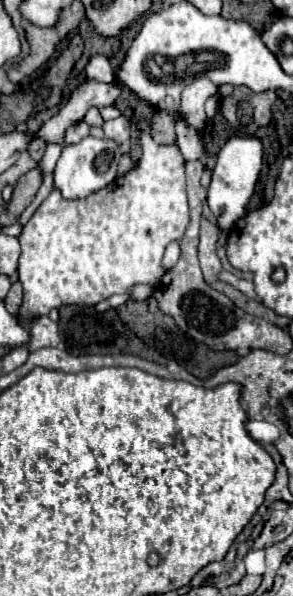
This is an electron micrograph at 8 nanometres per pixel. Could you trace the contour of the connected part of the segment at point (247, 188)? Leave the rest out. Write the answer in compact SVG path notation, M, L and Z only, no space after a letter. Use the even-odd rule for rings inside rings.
M234 136L218 152L212 182L208 186L208 206L216 216L220 230L230 230L246 214L246 204L254 192L260 168L262 168L262 144L258 138Z

